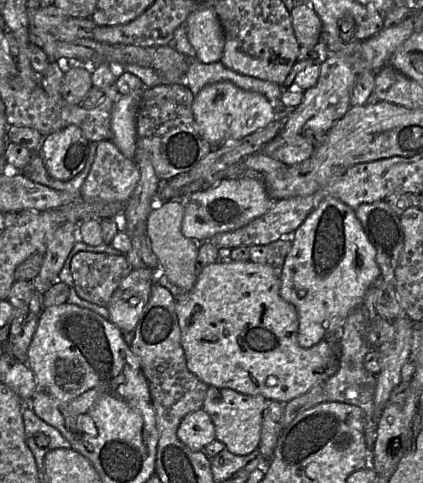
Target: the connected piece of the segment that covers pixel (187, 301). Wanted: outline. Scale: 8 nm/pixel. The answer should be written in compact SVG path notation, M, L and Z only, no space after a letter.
M219 260L200 269L193 288L177 297L175 307L186 364L198 379L208 386L260 395L284 405L338 371L341 331L330 332L310 348L299 346L297 311L280 296L280 283L271 267L250 261Z

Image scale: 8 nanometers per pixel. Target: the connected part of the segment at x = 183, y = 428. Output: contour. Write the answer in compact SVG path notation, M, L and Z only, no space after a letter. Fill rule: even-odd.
M203 408L186 415L177 429L177 437L193 451L203 451L215 440L215 428L210 416Z

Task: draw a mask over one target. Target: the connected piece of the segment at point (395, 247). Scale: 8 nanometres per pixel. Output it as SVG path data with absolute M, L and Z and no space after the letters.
M384 200L360 204L354 211L375 247L380 277L385 282L394 282L395 268L403 248L399 216Z

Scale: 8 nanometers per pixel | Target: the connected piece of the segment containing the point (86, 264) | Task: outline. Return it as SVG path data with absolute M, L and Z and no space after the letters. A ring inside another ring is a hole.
M80 251L70 263L73 287L84 300L107 307L113 292L133 270L125 255Z

